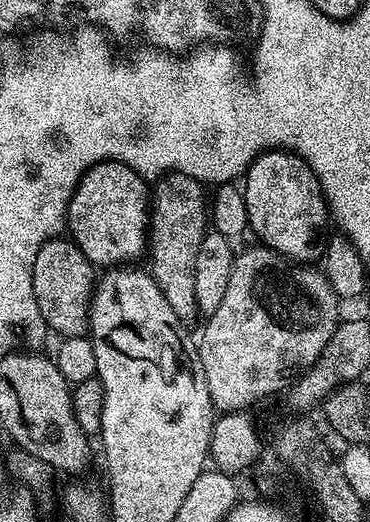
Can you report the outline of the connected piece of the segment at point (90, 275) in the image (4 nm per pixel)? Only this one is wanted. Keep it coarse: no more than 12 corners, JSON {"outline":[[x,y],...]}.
{"outline":[[71,238],[32,262],[38,313],[69,339],[89,330],[97,268]]}

